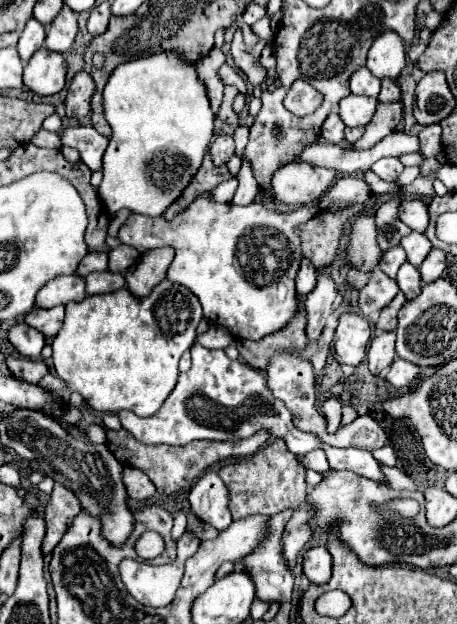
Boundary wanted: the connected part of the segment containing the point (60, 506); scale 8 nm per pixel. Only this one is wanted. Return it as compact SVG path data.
M54 484L50 502L44 508L44 518L46 518L46 536L42 542L44 554L50 554L56 548L64 532L68 530L68 524L80 514L80 510L82 508L80 500L76 500L76 494L72 494L72 490L64 488L62 484Z

